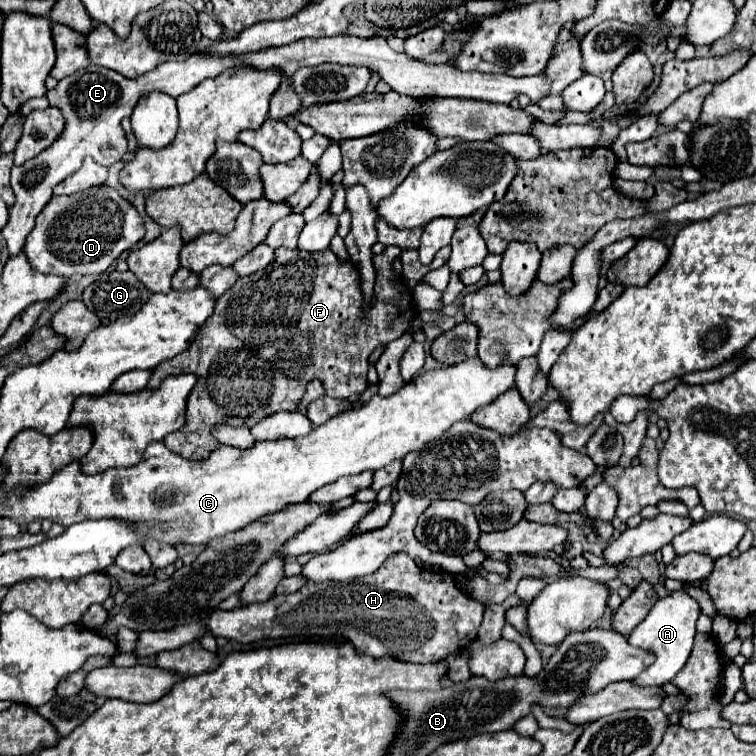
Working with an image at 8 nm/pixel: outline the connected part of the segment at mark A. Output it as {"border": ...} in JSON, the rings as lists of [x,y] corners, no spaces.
{"border":[[[681,590],[671,592],[671,596],[661,598],[651,608],[647,618],[627,636],[627,640],[633,646],[647,650],[655,656],[655,662],[649,668],[645,668],[637,678],[631,680],[635,686],[661,686],[677,676],[677,672],[685,666],[687,656],[691,654],[693,638],[695,638],[695,620],[699,614],[701,614],[699,604],[687,592]]]}

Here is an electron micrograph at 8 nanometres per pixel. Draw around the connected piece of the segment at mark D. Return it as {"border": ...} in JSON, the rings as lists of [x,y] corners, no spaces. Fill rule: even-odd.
{"border":[[[97,186],[89,192],[71,196],[53,196],[39,212],[35,228],[25,240],[23,252],[29,264],[43,274],[65,278],[103,274],[125,250],[131,250],[145,236],[143,220],[129,200],[109,186]]]}

